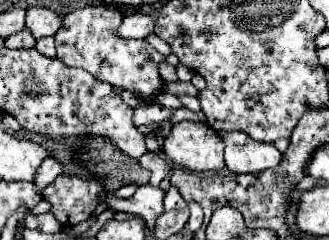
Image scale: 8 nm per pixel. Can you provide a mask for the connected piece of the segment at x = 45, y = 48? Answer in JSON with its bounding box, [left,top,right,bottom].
[36,38,56,58]

